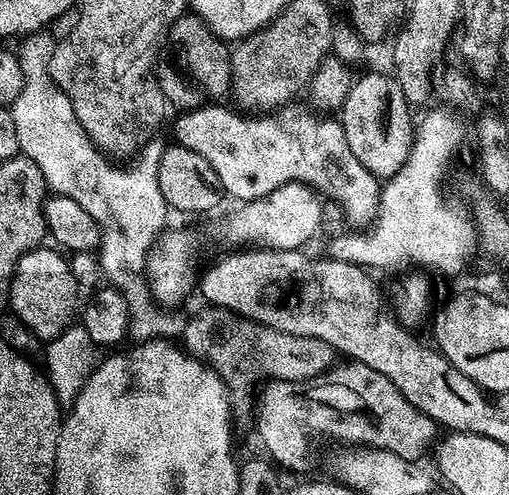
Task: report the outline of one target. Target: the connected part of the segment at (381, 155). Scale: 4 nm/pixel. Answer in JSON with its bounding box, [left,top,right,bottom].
[340,79,416,181]

